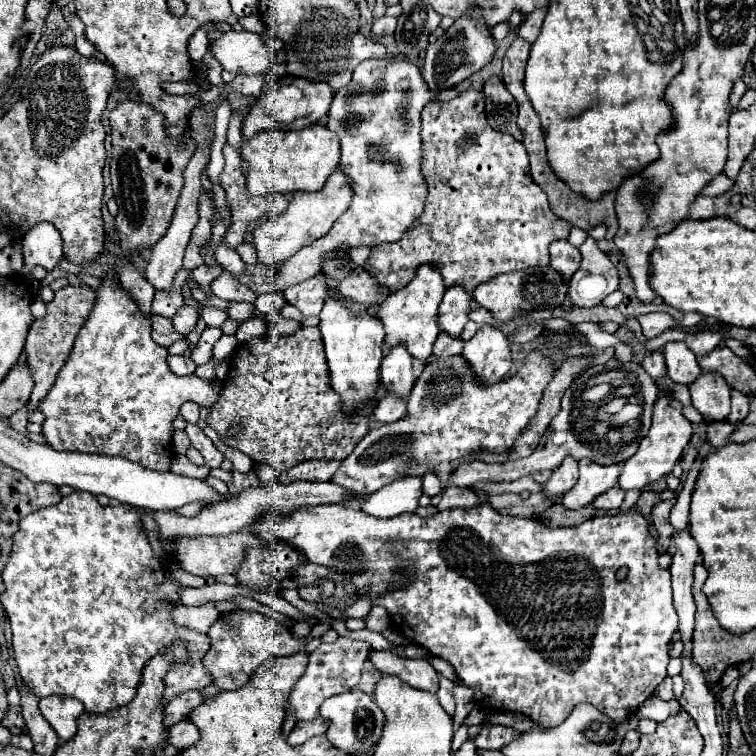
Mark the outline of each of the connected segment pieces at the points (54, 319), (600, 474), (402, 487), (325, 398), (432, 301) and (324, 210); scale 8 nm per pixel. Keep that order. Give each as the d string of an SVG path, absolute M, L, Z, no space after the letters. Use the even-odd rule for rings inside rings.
M68 285L68 287L60 289L60 291L56 291L54 299L46 305L46 309L48 309L46 317L36 319L32 323L26 345L24 345L26 363L28 363L30 375L34 379L34 389L32 389L32 395L30 395L30 401L28 401L28 413L38 411L44 395L54 385L56 373L66 363L68 353L70 353L70 349L74 345L74 339L76 339L80 327L84 325L84 321L90 315L92 303L94 303L94 297L90 297L90 287L86 287L86 285L76 285L76 287Z
M580 459L580 479L578 483L562 497L562 505L568 509L580 509L594 501L594 497L606 493L616 485L622 463L600 465L588 459Z
M408 477L406 481L396 481L378 489L376 493L370 493L362 503L362 511L374 517L396 517L414 511L420 495L422 479Z
M300 327L294 335L282 337L268 333L252 339L250 343L240 343L232 351L228 377L224 381L220 399L214 403L212 415L206 423L228 447L236 447L252 461L266 463L276 471L288 471L302 459L346 459L356 443L370 431L370 419L374 409L376 401L372 399L364 415L356 415L356 419L344 419L344 415L340 415L340 399L336 399L336 391L332 391L332 385L328 383L328 367L320 331L318 327ZM238 421L242 421L244 433L238 437L230 437L228 429L232 423Z
M424 265L416 271L414 279L388 295L388 299L380 305L376 317L380 317L382 325L384 325L384 331L386 331L386 337L384 337L384 343L388 347L404 341L408 345L408 351L410 355L414 355L416 359L422 359L422 361L428 361L430 353L432 353L432 347L434 347L434 341L440 333L438 325L436 325L436 315L438 315L438 307L440 307L440 299L444 297L444 279L440 275L440 271L436 271L436 267L432 265Z
M336 167L336 171L328 177L324 187L316 193L304 193L296 191L292 193L290 207L286 213L266 221L262 227L256 227L254 231L254 245L258 251L258 259L266 265L280 265L286 259L290 259L294 253L298 253L302 247L312 245L318 237L326 235L334 221L344 213L344 209L350 207L354 197L352 181L344 175L342 167Z

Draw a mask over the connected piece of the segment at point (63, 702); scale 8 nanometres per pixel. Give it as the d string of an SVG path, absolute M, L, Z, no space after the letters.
M50 695L40 699L40 711L44 719L54 727L60 741L68 741L76 733L76 719L84 711L84 705L78 699Z

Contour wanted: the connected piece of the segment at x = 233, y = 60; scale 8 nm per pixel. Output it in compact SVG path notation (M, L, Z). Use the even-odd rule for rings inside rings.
M228 31L210 51L224 69L238 75L264 75L274 59L274 53L266 47L262 37L250 31Z

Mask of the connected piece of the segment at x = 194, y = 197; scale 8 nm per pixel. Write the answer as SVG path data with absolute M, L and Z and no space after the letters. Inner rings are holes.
M196 107L190 115L190 127L192 127L192 137L196 141L196 151L192 155L192 159L188 161L188 167L184 171L184 189L182 189L182 195L178 199L178 205L176 205L176 211L174 211L174 217L168 225L168 231L166 235L152 247L150 255L148 255L148 267L146 267L146 279L148 283L156 289L156 291L170 291L172 289L172 283L174 283L174 275L176 271L182 267L182 259L184 259L184 249L190 241L190 233L192 229L196 227L198 223L198 195L200 195L200 189L202 189L202 183L200 183L200 173L202 169L206 167L208 163L208 145L212 143L214 139L214 113L210 113L206 117L206 113ZM206 127L210 127L210 131L206 131Z

